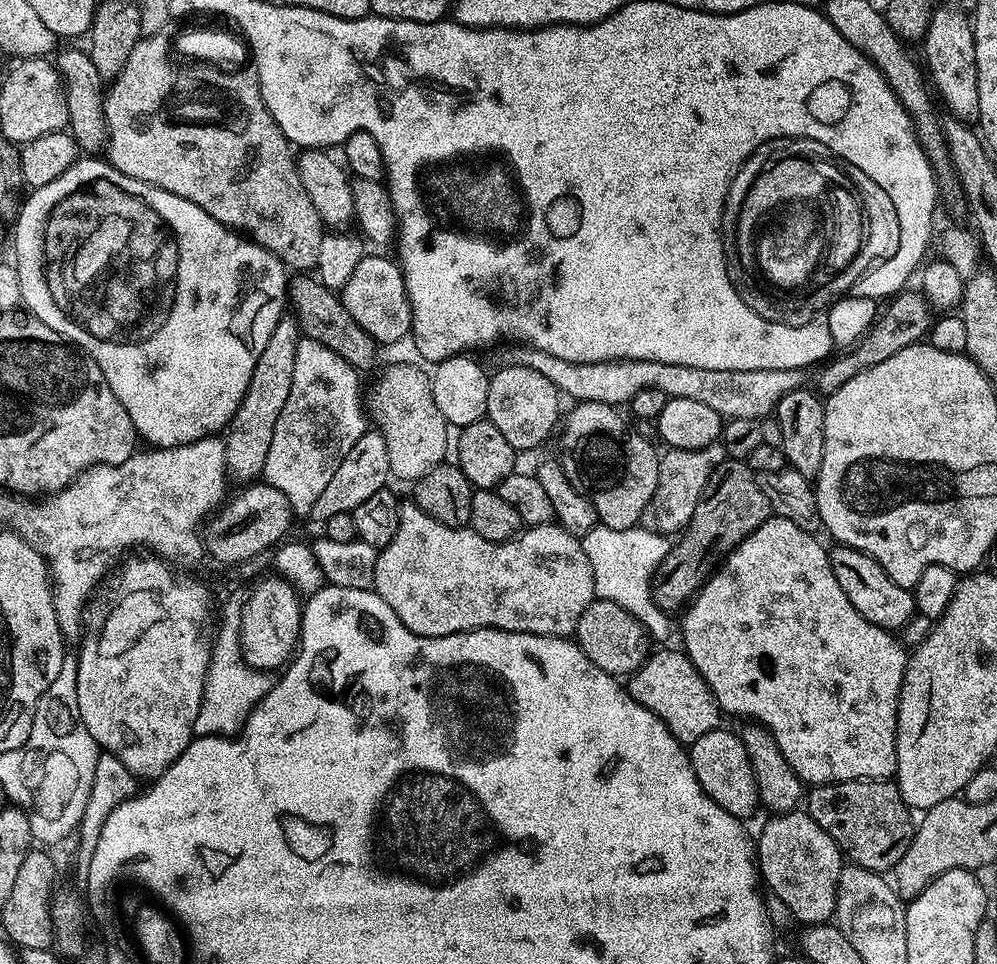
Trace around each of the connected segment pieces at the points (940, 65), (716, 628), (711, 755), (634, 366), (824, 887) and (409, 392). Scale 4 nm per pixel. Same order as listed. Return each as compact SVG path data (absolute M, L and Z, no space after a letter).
M944 4L933 7L932 17L928 32L922 38L924 44L924 58L928 62L927 71L930 73L931 83L936 83L935 91L944 98L948 106L947 111L951 115L965 122L979 121L980 111L978 110L978 66L976 65L976 39L972 33L973 21L956 4Z
M775 514L762 522L758 530L754 530L737 548L723 557L724 565L705 579L699 591L683 609L684 621L680 624L680 636L684 639L682 651L714 694L721 713L745 716L748 722L755 722L772 735L778 750L805 785L840 784L843 780L887 780L896 775L896 715L902 682L908 669L909 653L889 629L879 628L874 622L862 618L858 610L854 610L850 598L846 598L842 586L838 586L838 578L834 578L829 549L824 549L816 539L813 533Z
M721 726L710 730L710 734L702 734L702 738L690 745L692 769L704 793L714 802L718 802L718 806L722 806L726 814L744 822L747 821L747 816L752 816L758 811L759 792L741 737L736 732L727 732L726 728Z
M529 350L524 352L518 357L519 363L527 368L538 370L538 374L543 374L544 377L550 378L550 382L554 382L554 386L565 397L569 396L569 401L572 402L602 402L603 404L610 404L613 406L621 406L620 404L627 405L634 398L634 394L638 394L638 390L644 389L660 389L664 394L670 398L694 398L694 402L703 402L704 405L710 406L710 410L714 410L721 418L733 420L734 418L750 418L751 420L761 421L765 418L771 417L775 413L778 402L786 394L790 394L790 390L795 388L805 387L804 381L805 373L801 369L795 368L794 370L702 370L698 366L674 366L674 362L654 362L653 360L602 360L600 362L578 362L566 361L560 357L554 357L548 352L539 352L537 350Z
M807 811L773 815L772 821L760 832L754 844L758 872L763 883L788 907L788 912L800 924L826 924L835 917L836 896L840 890L840 876L846 867L840 845L808 816Z
M392 364L385 370L380 381L372 388L370 396L370 416L376 419L375 427L385 436L386 449L389 451L389 470L393 477L415 482L422 479L434 466L445 463L450 452L450 426L442 418L442 410L434 402L432 381L427 371L423 372L416 364Z

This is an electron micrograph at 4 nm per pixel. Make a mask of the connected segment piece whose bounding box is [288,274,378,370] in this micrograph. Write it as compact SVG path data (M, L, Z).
M293 275L288 289L288 299L293 305L296 303L294 312L307 339L322 342L322 346L334 350L338 358L342 358L350 367L357 370L375 366L376 351L378 351L376 340L370 334L366 334L366 330L362 330L358 322L354 322L350 310L346 310L343 299L333 289L321 284L315 275Z

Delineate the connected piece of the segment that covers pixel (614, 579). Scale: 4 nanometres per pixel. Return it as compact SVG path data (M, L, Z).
M601 524L593 527L580 541L583 552L590 560L591 569L594 570L597 597L612 601L630 613L653 641L655 639L658 644L667 643L671 619L656 604L654 579L660 564L668 556L671 541L663 533L644 526L610 530Z

